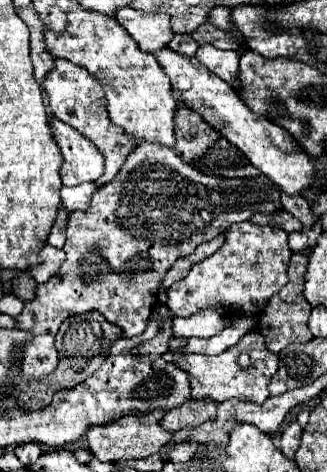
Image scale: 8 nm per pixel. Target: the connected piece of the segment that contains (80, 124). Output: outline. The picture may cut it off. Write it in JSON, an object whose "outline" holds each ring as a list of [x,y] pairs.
{"outline":[[[56,60],[56,68],[44,80],[44,88],[48,94],[48,104],[50,104],[52,114],[64,124],[82,132],[92,142],[96,142],[96,146],[104,152],[106,170],[102,178],[96,180],[96,184],[104,186],[112,182],[118,170],[122,168],[124,160],[128,158],[128,152],[136,148],[136,142],[128,140],[128,134],[124,134],[124,128],[116,128],[108,120],[108,112],[104,108],[104,88],[100,88],[100,82],[90,72],[86,72],[86,68],[80,68],[72,64],[70,60]]]}

